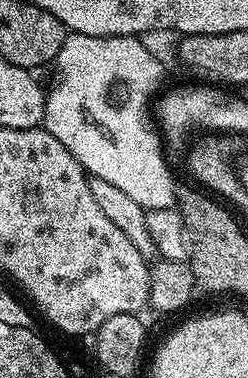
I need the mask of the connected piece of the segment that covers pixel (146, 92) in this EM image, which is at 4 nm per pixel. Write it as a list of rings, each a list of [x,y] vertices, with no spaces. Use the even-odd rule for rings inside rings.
[[[78,31],[66,34],[63,49],[59,49],[55,60],[57,80],[45,96],[43,129],[51,133],[92,178],[116,185],[127,197],[139,201],[146,211],[154,211],[174,206],[179,191],[173,188],[174,172],[162,151],[160,134],[151,122],[151,100],[162,90],[165,67],[141,43],[144,42],[136,35],[91,37]]]

